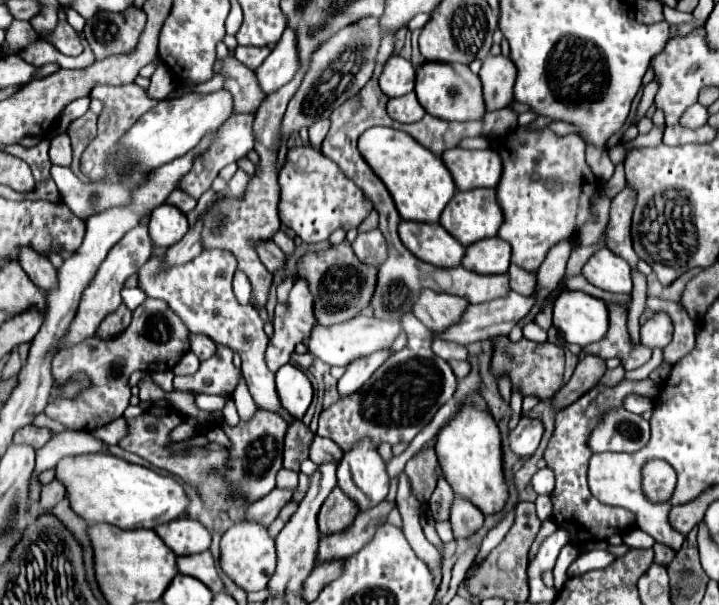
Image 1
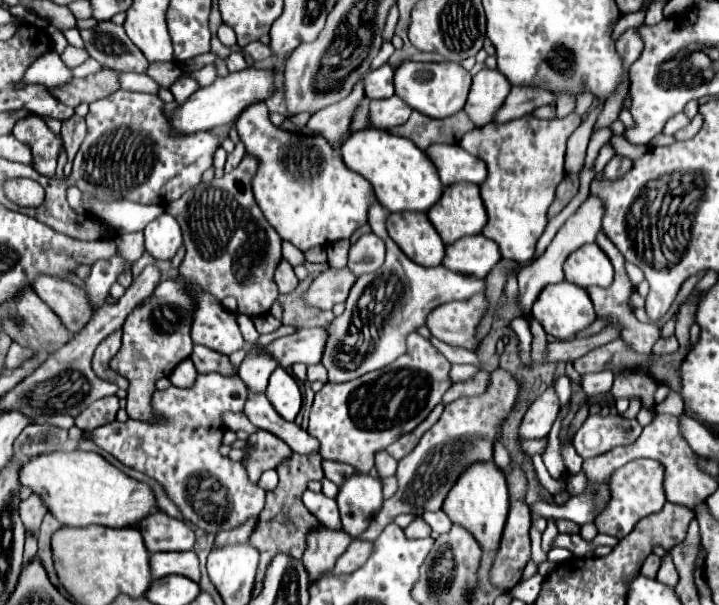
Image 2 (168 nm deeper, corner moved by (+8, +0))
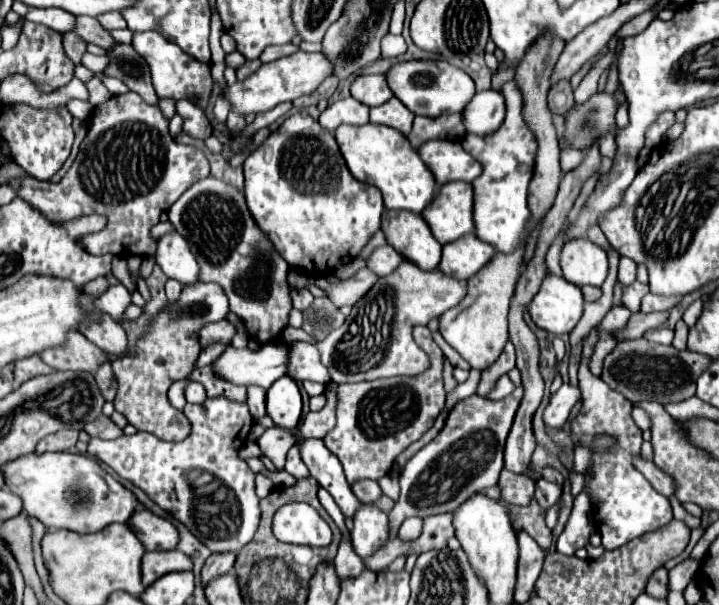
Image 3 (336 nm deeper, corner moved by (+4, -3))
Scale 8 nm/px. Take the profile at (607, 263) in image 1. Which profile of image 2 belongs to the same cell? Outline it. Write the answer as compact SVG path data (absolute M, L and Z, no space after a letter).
M588 243L568 255L564 261L564 275L566 281L580 287L608 287L614 279L614 269L606 253L596 243Z

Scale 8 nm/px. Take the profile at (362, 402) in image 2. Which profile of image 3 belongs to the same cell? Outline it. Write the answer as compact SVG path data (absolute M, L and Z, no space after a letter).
M426 326L414 328L414 340L430 358L430 368L424 370L424 374L418 374L416 378L380 378L338 386L336 426L324 436L324 444L338 456L350 484L360 478L378 480L388 474L394 458L418 440L444 408L444 354Z

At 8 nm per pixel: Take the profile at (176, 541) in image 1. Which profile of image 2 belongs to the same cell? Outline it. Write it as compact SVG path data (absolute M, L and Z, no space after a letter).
M162 511L150 513L138 523L144 545L150 553L156 551L190 551L194 545L192 529L174 517L168 517Z

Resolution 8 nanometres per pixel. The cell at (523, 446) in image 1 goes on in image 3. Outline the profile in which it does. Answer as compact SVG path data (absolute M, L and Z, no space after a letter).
M562 384L552 396L548 406L544 408L542 420L548 428L562 428L570 416L570 410L574 408L574 404L580 398L580 390L572 388L570 384Z

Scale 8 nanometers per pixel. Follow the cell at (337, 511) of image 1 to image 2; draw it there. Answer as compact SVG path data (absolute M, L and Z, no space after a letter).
M320 527L312 535L308 535L308 549L302 557L304 569L310 581L318 581L334 569L338 557L348 549L352 537L344 531L330 531Z

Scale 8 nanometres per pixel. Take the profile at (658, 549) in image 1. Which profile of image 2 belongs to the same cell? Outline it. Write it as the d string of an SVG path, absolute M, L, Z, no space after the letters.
M652 553L652 555L648 555L648 559L644 561L640 573L642 573L644 577L648 577L648 579L654 579L656 573L658 573L658 567L660 567L660 557Z

